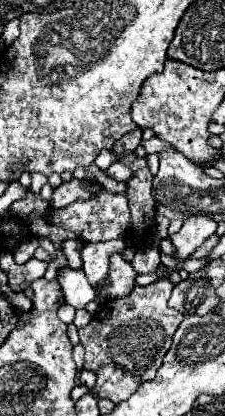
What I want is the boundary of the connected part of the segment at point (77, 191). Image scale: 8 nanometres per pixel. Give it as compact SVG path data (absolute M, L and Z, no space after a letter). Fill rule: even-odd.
M77 179L63 183L59 189L55 189L53 199L51 199L51 207L67 207L69 203L77 201L77 199L87 199L93 197L93 193L85 191L85 187L81 187L81 183Z

